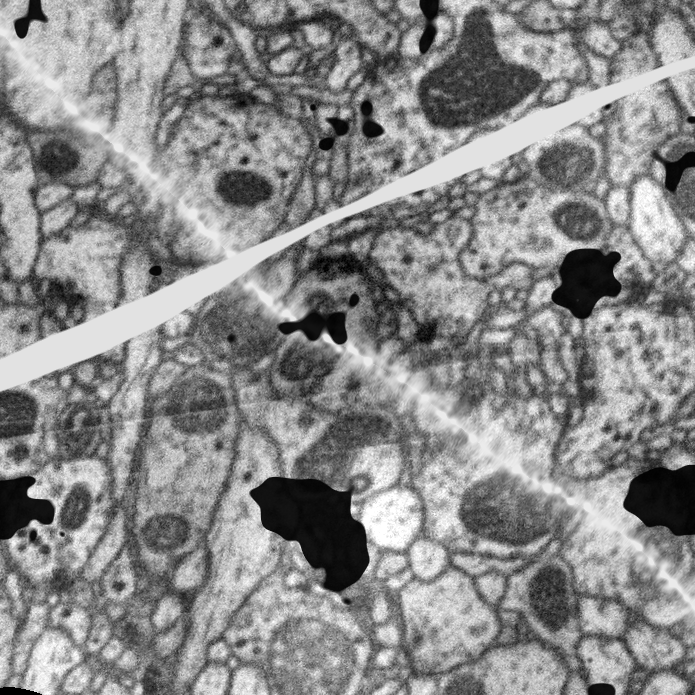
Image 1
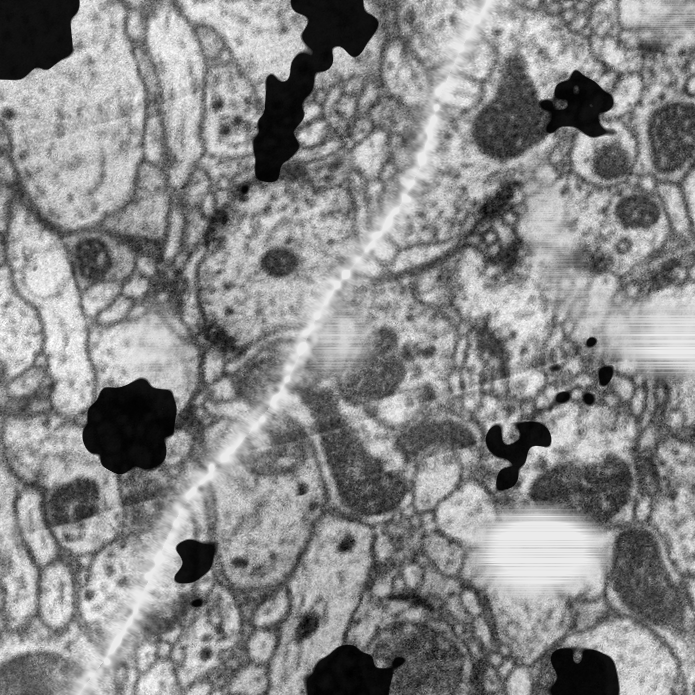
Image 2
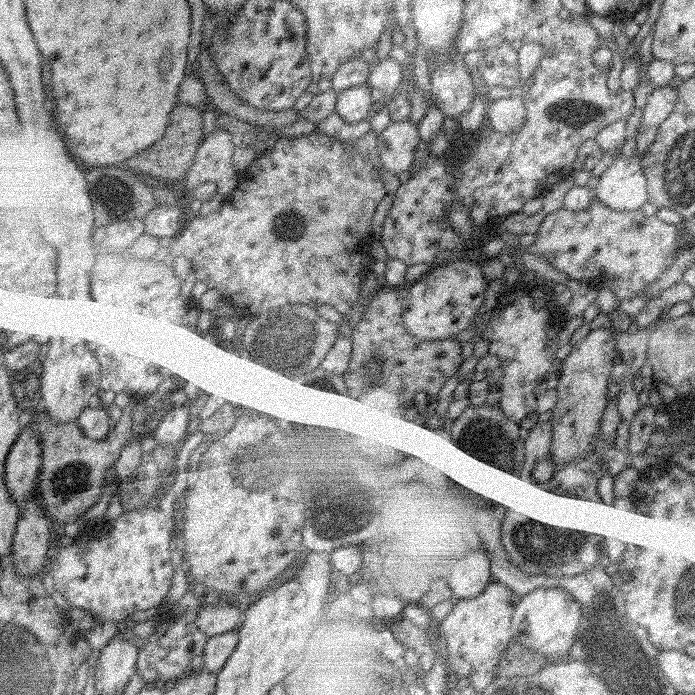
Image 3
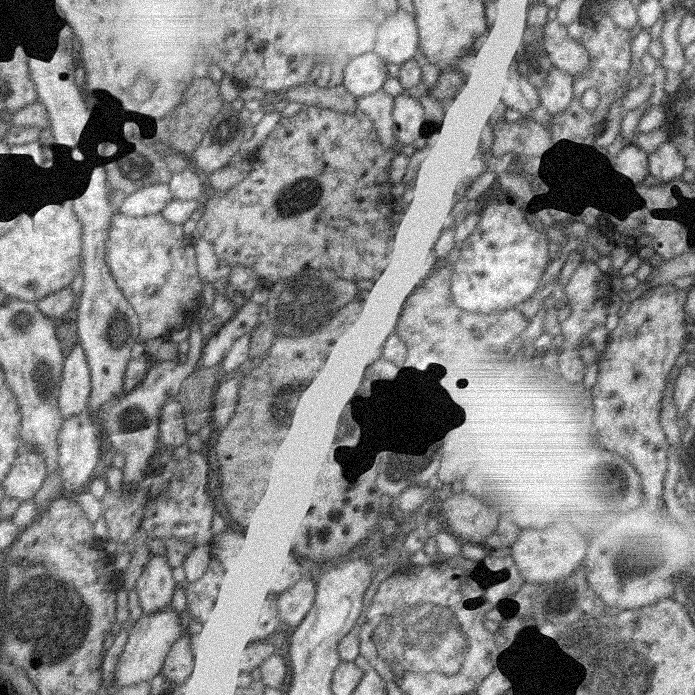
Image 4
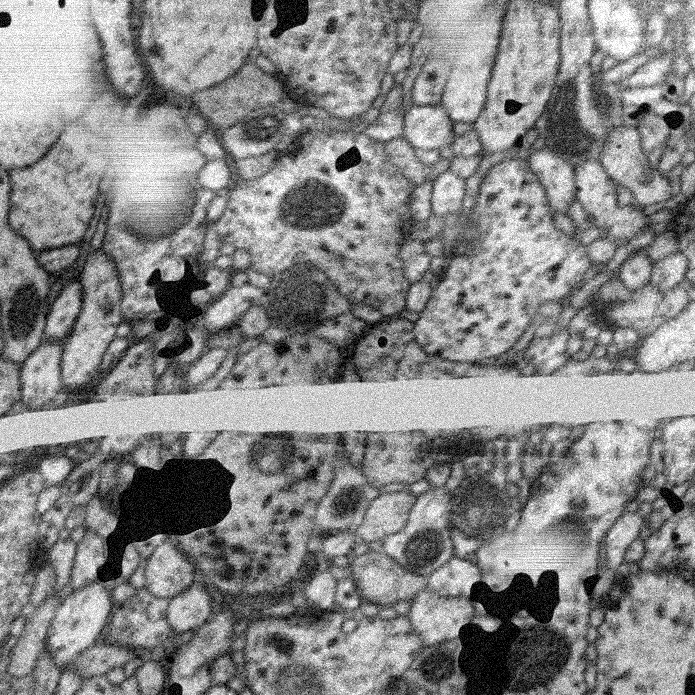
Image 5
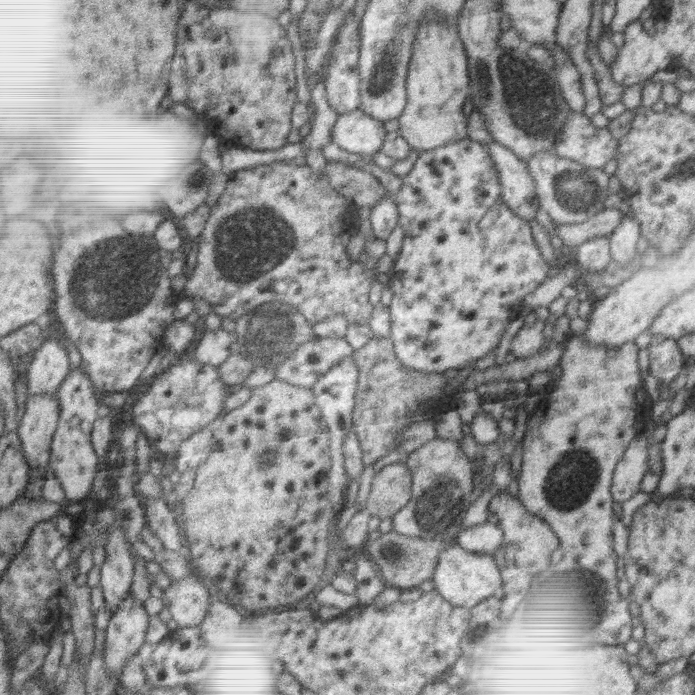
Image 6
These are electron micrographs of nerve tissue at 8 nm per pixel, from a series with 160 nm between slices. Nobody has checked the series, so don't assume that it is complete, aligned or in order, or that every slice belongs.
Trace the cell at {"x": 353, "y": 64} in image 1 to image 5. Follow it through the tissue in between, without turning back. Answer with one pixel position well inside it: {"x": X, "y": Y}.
{"x": 449, "y": 191}

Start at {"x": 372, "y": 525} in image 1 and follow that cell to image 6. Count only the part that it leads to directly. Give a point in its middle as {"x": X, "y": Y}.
{"x": 443, "y": 476}

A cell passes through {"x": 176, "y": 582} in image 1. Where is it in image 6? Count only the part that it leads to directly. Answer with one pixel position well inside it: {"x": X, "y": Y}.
{"x": 188, "y": 603}

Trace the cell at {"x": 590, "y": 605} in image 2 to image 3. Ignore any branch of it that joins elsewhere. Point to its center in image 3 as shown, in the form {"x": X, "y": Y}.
{"x": 518, "y": 661}

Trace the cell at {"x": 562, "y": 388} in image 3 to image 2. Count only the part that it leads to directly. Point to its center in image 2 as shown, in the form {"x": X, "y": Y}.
{"x": 604, "y": 285}

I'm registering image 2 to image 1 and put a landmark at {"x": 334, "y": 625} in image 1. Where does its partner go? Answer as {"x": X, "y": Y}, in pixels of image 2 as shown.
{"x": 431, "y": 636}

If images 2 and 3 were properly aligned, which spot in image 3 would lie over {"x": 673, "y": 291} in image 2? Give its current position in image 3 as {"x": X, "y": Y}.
{"x": 678, "y": 319}

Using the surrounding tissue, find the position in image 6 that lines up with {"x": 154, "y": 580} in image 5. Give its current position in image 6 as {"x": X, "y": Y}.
{"x": 183, "y": 610}

